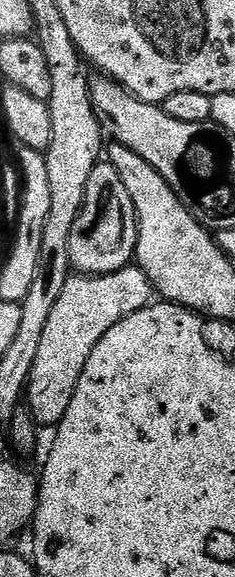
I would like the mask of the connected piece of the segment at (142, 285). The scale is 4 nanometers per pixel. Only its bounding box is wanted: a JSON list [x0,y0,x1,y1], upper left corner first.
[27,265,155,424]

